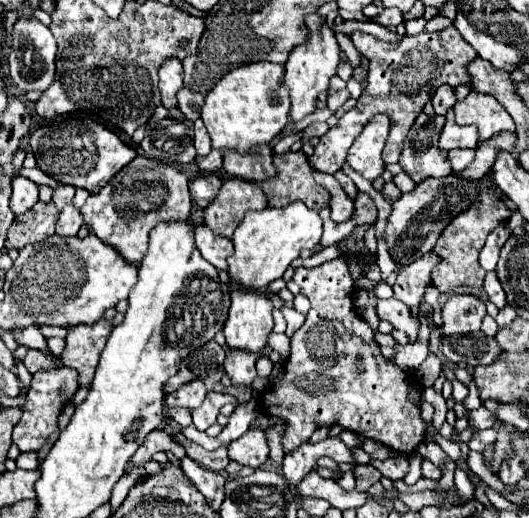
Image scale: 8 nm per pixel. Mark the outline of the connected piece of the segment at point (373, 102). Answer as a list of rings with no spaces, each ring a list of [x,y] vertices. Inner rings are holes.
[[[450,25],[444,31],[438,33],[418,33],[414,37],[406,37],[404,41],[398,43],[384,43],[378,41],[376,37],[364,33],[364,31],[354,31],[350,33],[350,39],[354,47],[368,57],[370,61],[370,71],[368,71],[368,85],[364,87],[358,103],[354,109],[350,109],[342,119],[338,119],[336,127],[328,129],[322,137],[320,143],[314,147],[314,155],[310,157],[310,163],[314,169],[324,171],[324,173],[336,173],[342,163],[346,161],[346,153],[362,127],[372,119],[376,113],[388,113],[392,125],[390,125],[390,137],[384,147],[384,163],[396,163],[404,137],[408,135],[410,127],[414,125],[418,113],[422,111],[424,103],[432,97],[432,93],[438,89],[438,85],[462,85],[470,83],[468,73],[464,65],[476,57],[476,51],[460,37],[454,25]]]

